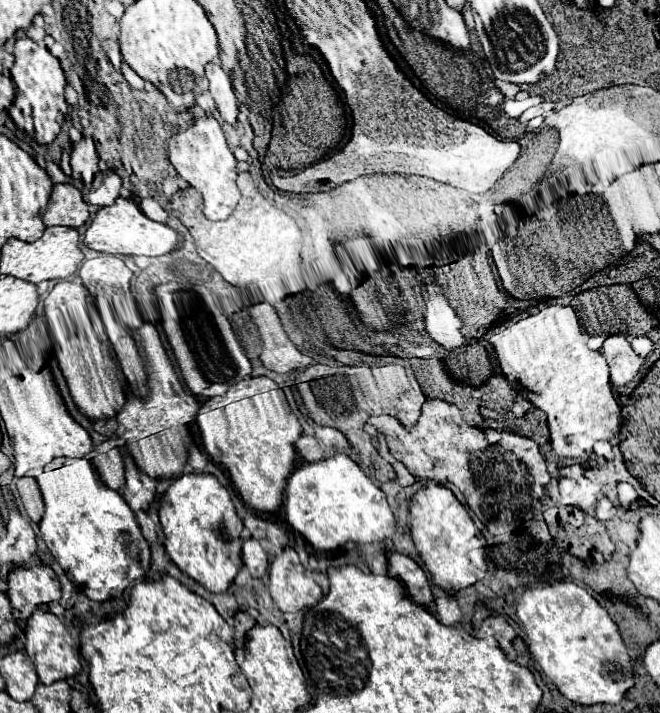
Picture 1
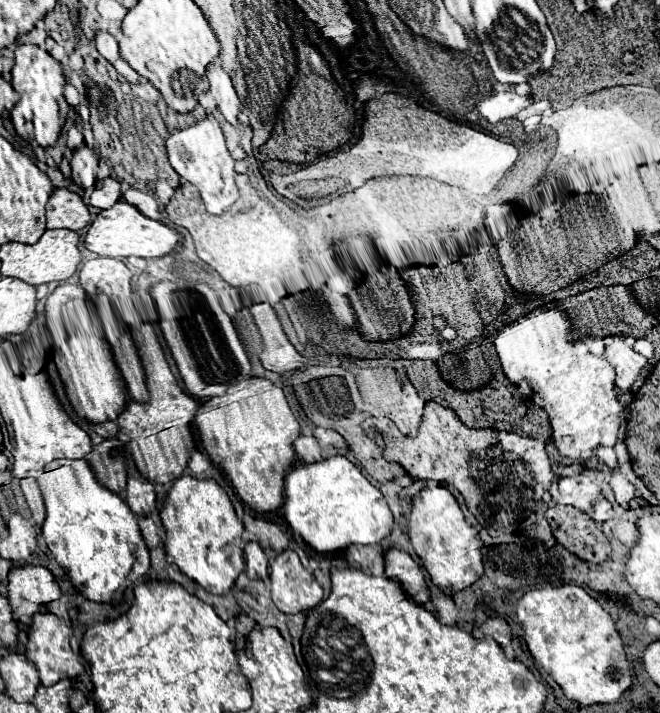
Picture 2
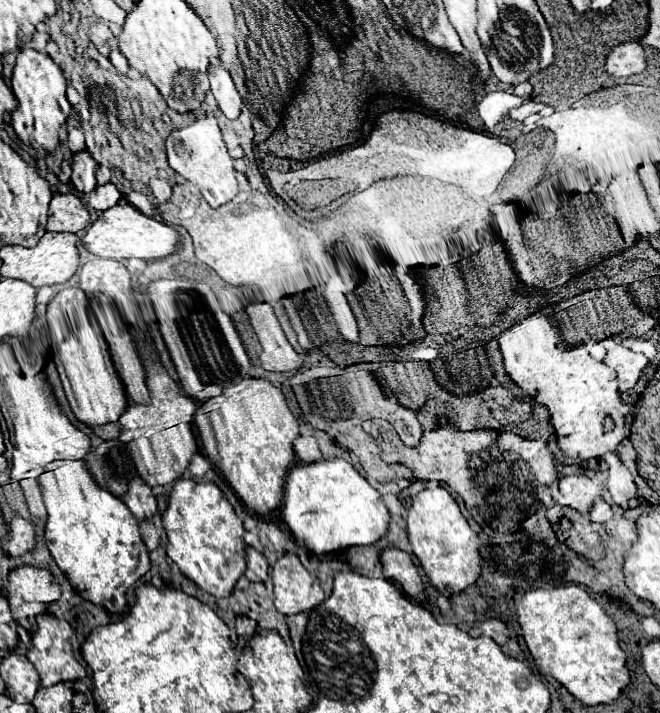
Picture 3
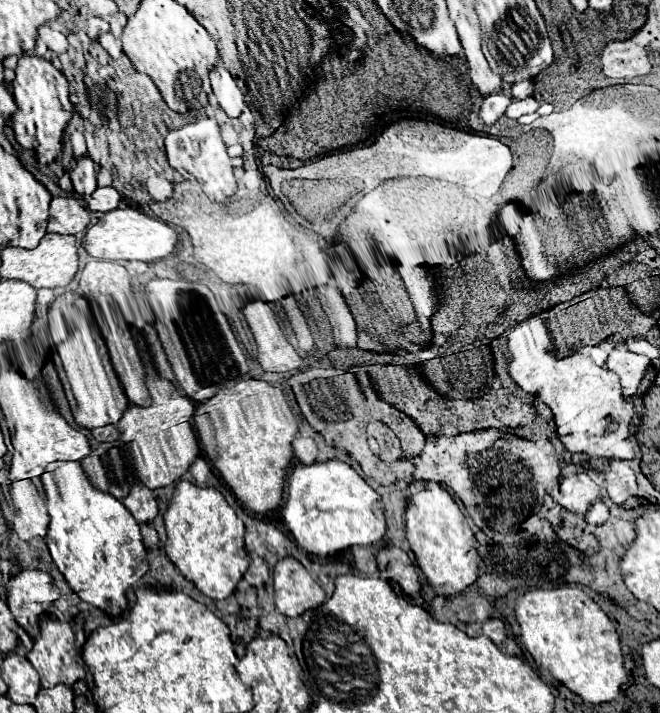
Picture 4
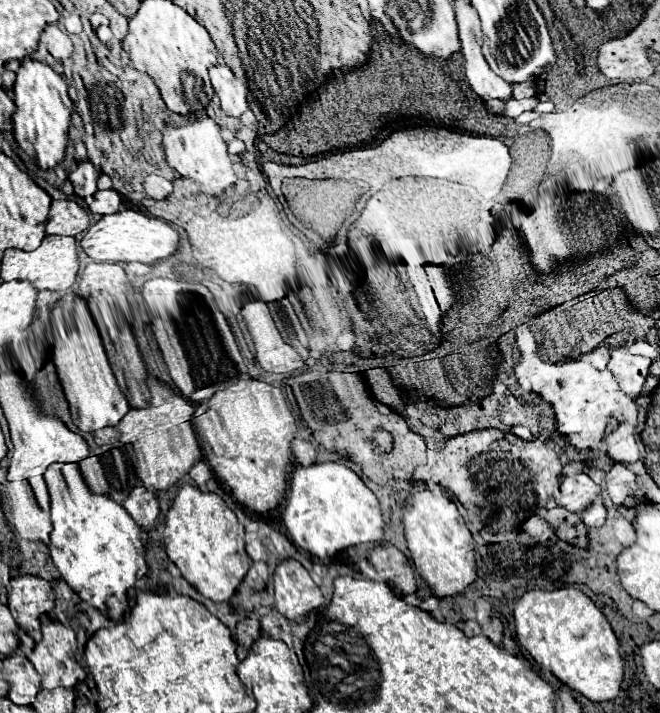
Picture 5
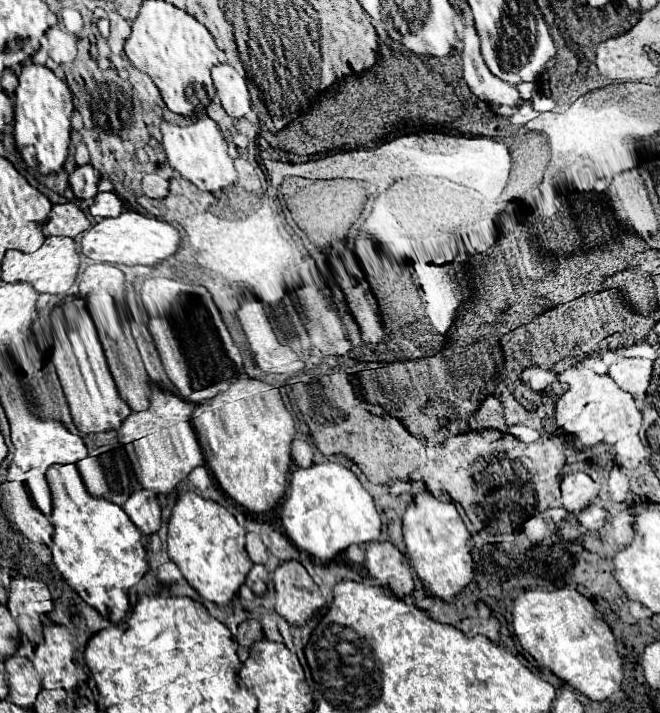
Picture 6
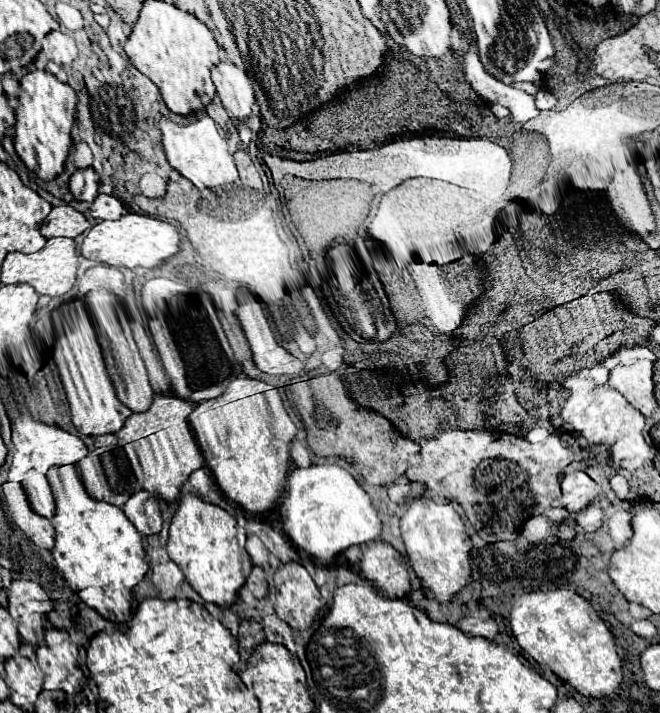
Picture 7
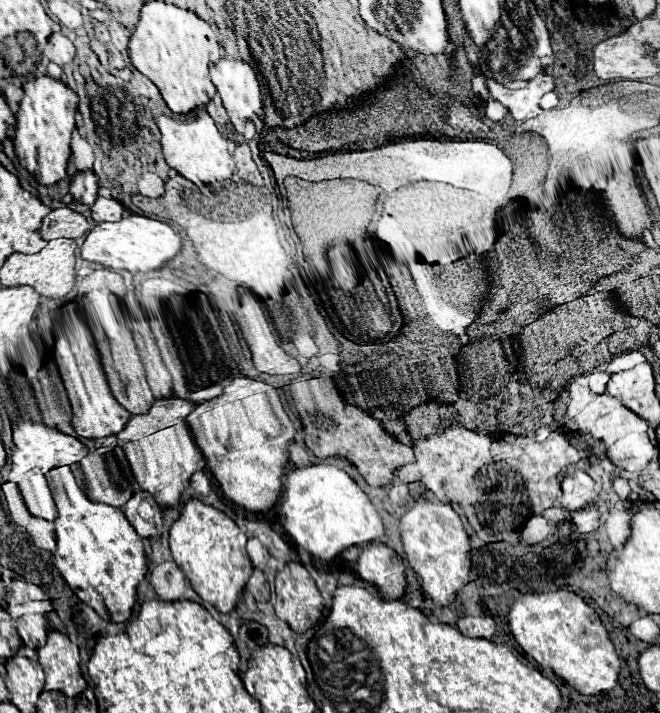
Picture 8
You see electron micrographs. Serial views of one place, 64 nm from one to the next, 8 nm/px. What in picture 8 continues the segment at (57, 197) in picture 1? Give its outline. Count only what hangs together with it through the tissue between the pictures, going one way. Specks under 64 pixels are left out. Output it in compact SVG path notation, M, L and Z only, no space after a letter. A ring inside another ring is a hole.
M58 208L58 210L52 210L44 222L42 222L42 228L40 228L40 236L44 240L54 240L54 238L80 238L84 236L86 232L90 230L90 224L88 220L70 210L70 208Z

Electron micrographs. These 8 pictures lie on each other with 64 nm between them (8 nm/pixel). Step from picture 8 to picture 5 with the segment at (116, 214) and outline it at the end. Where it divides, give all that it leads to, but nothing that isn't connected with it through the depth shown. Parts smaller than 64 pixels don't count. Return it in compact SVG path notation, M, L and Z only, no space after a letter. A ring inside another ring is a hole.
M98 190L88 204L90 212L100 214L100 216L116 214L120 210L120 206L122 206L122 198L116 190Z

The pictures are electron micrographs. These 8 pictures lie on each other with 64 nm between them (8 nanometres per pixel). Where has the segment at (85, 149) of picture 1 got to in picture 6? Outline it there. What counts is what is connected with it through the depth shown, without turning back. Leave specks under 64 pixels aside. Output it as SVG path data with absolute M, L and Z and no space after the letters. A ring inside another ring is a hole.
M86 164L86 166L76 168L70 174L70 188L76 194L76 198L80 198L80 200L92 200L98 194L96 192L98 180L100 180L98 172L90 164Z

